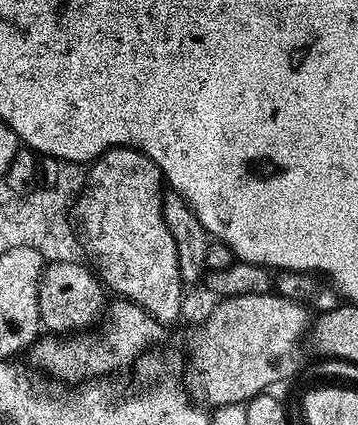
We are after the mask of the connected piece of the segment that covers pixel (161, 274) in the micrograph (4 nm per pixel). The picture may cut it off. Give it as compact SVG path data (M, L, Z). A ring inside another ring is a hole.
M112 147L88 168L85 190L77 196L75 219L88 262L102 284L114 296L139 305L152 319L168 325L182 318L183 282L174 238L164 220L162 196L163 176L155 161L133 147Z

